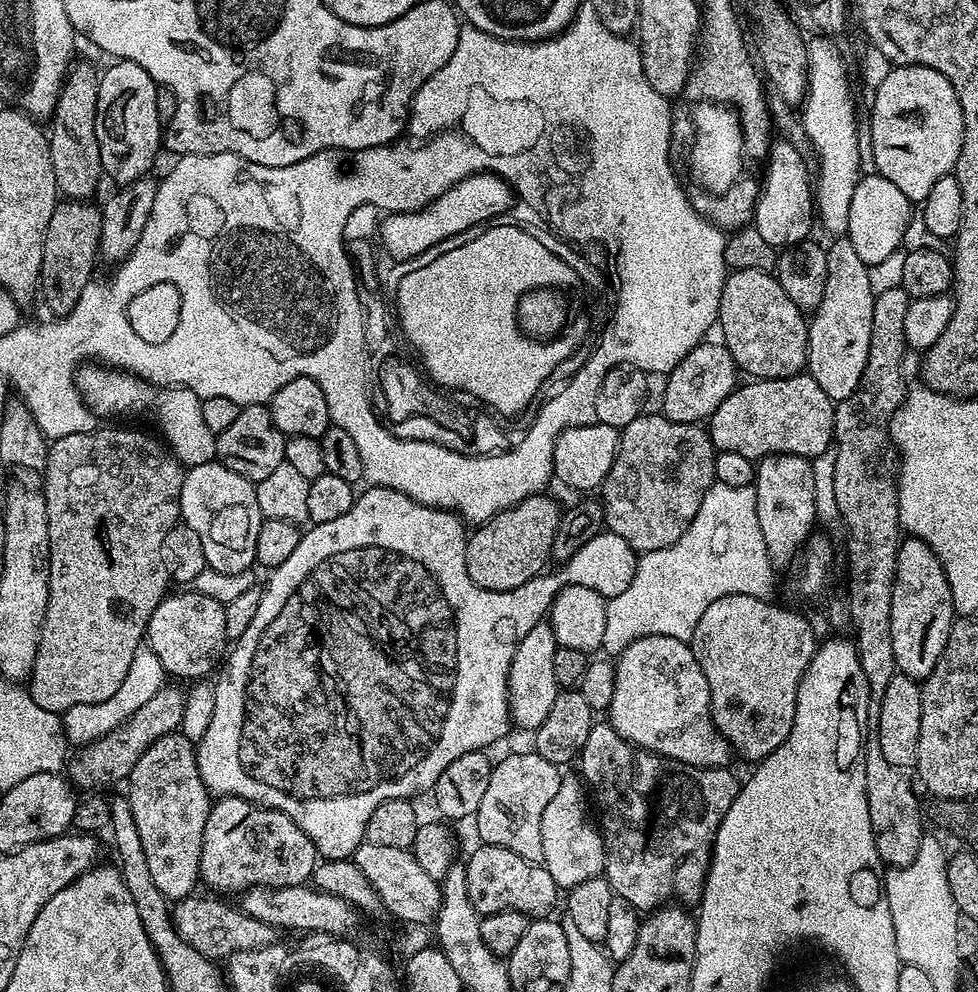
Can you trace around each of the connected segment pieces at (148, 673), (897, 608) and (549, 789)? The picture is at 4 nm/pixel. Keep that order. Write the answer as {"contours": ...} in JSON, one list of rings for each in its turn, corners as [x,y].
{"contours":[[[[147,646],[140,647],[134,654],[134,662],[130,662],[130,670],[126,670],[126,679],[122,682],[122,686],[118,686],[118,690],[114,690],[111,698],[106,698],[106,702],[97,704],[70,706],[70,710],[63,712],[65,737],[76,746],[94,743],[96,739],[126,723],[131,715],[141,709],[165,684],[166,673],[162,662],[158,662],[158,654],[154,654],[154,650]]],[[[917,536],[901,539],[890,602],[890,642],[894,642],[899,675],[917,682],[925,680],[946,646],[953,619],[952,595],[942,562],[938,562],[932,547]]],[[[535,750],[528,752],[512,752],[509,756],[504,756],[501,760],[497,759],[492,765],[492,773],[490,774],[490,786],[486,786],[486,795],[482,798],[482,806],[478,806],[474,817],[476,823],[476,832],[480,835],[478,838],[480,844],[493,844],[494,846],[502,846],[506,850],[510,850],[514,854],[518,854],[518,858],[526,858],[532,864],[539,864],[544,859],[542,854],[542,813],[546,810],[546,806],[552,799],[554,794],[558,794],[558,786],[560,785],[561,769],[557,765],[546,762],[546,758],[542,758]]]]}

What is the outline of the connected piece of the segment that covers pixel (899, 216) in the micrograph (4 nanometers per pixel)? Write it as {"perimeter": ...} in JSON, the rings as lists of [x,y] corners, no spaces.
{"perimeter":[[[877,172],[861,175],[850,200],[850,218],[846,236],[857,251],[858,258],[861,258],[865,265],[868,267],[880,265],[890,254],[899,251],[900,242],[912,218],[911,208],[912,202],[888,178],[882,178]]]}

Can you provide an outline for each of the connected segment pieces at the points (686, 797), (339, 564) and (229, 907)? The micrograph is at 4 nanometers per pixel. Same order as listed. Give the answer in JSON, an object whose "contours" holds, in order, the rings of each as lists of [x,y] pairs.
{"contours":[[[[607,722],[593,723],[579,764],[581,781],[596,795],[594,812],[604,838],[602,875],[613,893],[640,914],[672,901],[699,905],[716,828],[740,792],[741,781],[736,780],[731,767],[695,768],[647,752],[623,740]]],[[[375,486],[367,490],[369,492],[361,491],[357,495],[354,506],[350,506],[342,518],[312,524],[309,532],[301,535],[298,550],[294,550],[282,566],[271,569],[269,576],[272,577],[268,585],[263,585],[254,622],[250,622],[246,634],[235,641],[233,648],[236,649],[227,653],[224,673],[220,681],[214,684],[214,718],[210,720],[206,734],[202,734],[196,744],[196,765],[202,782],[213,797],[237,796],[286,814],[312,839],[317,853],[326,860],[355,857],[358,846],[365,843],[366,822],[370,822],[370,814],[374,814],[382,802],[390,798],[412,798],[415,792],[424,792],[427,788],[429,791],[435,785],[438,774],[442,774],[454,758],[462,758],[462,754],[467,752],[491,749],[495,740],[502,739],[510,729],[508,675],[512,659],[522,638],[526,638],[526,634],[530,634],[530,630],[545,619],[552,606],[552,597],[558,595],[567,584],[590,586],[590,590],[598,590],[598,594],[605,598],[622,594],[634,578],[638,559],[638,553],[627,544],[625,538],[605,530],[590,538],[578,554],[563,561],[556,573],[545,571],[514,590],[486,590],[477,586],[466,570],[466,524],[455,511],[419,504],[398,490]]],[[[193,894],[184,900],[175,901],[171,909],[172,926],[178,935],[190,942],[203,956],[217,962],[246,950],[258,950],[277,943],[277,929],[272,928],[266,922],[258,922],[258,918],[250,918],[250,914],[243,912],[235,903],[223,904],[223,899],[215,895],[200,896]]]]}

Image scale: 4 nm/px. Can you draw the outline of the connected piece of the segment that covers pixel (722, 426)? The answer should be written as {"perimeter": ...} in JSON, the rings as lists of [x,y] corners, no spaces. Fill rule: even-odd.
{"perimeter":[[[807,374],[798,376],[787,376],[777,380],[753,379],[752,384],[741,383],[727,398],[714,410],[707,425],[707,432],[712,437],[712,444],[716,450],[721,452],[737,452],[746,454],[753,462],[758,462],[763,456],[774,454],[794,454],[795,456],[806,456],[815,458],[833,447],[834,437],[834,414],[836,409],[834,402],[814,382],[814,378]]]}

